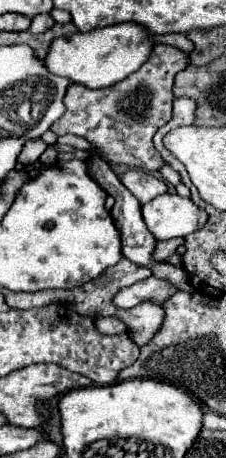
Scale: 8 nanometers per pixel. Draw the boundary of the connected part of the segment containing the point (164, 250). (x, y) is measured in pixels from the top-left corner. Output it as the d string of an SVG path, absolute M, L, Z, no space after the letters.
M173 238L164 241L158 241L153 253L153 259L161 262L176 253L177 248L185 243L184 238Z

